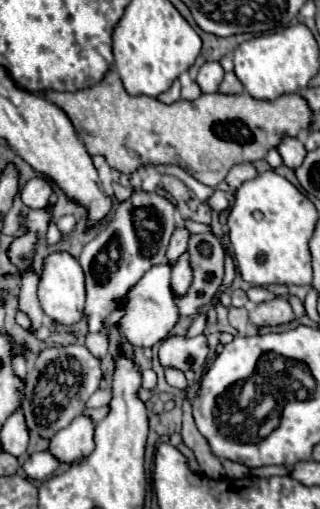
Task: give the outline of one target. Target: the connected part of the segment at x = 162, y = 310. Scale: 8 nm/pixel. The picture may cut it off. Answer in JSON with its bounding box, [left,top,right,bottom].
[118,264,180,348]

